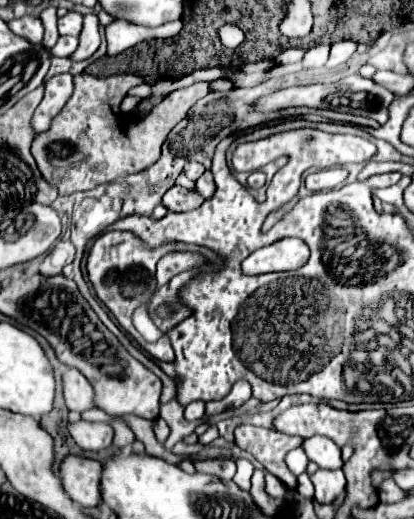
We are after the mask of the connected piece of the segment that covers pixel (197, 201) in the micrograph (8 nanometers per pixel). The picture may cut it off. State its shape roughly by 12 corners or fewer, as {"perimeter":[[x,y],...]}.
{"perimeter":[[174,185],[162,197],[172,213],[192,211],[204,201],[196,191]]}

